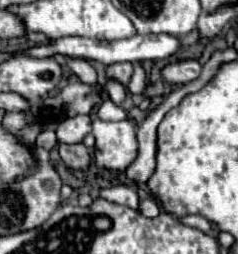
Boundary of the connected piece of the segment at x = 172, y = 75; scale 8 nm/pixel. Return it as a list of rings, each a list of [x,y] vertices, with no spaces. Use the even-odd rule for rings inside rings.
[[[181,60],[181,62],[173,62],[173,64],[167,64],[163,70],[161,70],[161,76],[165,82],[173,84],[173,86],[181,86],[181,84],[187,84],[195,78],[199,78],[201,74],[201,64],[197,60]]]

